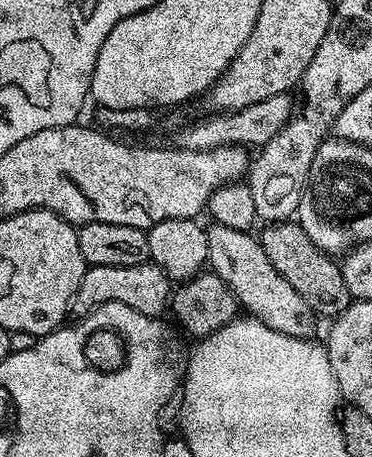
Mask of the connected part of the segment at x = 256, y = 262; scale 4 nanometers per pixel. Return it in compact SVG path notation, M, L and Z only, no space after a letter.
M215 224L207 227L206 252L211 273L217 274L234 292L237 303L244 306L251 317L257 318L266 328L274 328L274 332L282 332L286 336L311 339L316 330L318 315L316 311L294 292L294 288L270 264L270 259L262 248L259 237L247 230L235 230Z

